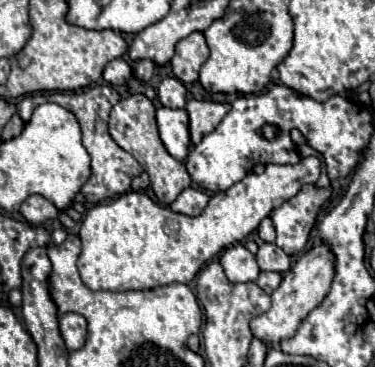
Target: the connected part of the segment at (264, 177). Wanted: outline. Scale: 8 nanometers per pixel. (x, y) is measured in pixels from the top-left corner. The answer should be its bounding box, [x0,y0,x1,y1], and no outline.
[77,157,319,291]

